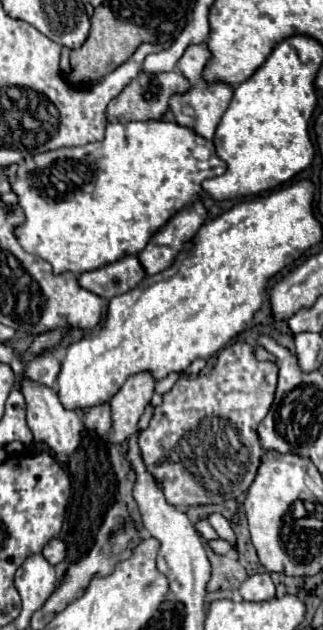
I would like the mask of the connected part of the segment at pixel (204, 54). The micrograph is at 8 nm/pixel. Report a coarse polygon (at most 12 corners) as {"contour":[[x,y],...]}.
{"contour":[[205,43],[185,51],[177,67],[185,77],[201,77],[209,59]]}

